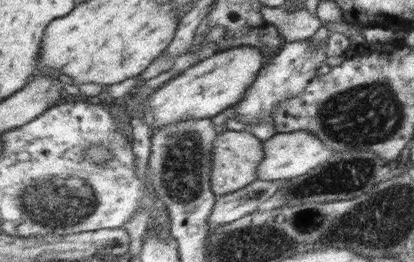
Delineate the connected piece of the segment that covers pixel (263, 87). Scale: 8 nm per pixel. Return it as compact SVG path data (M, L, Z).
M309 39L299 40L299 42L286 43L281 52L271 56L266 60L261 72L257 74L256 81L246 90L244 96L235 107L235 120L245 124L252 123L257 119L262 119L270 116L272 108L287 97L299 94L305 84L312 77L315 77L315 70L325 64L326 54L325 46L309 46Z

